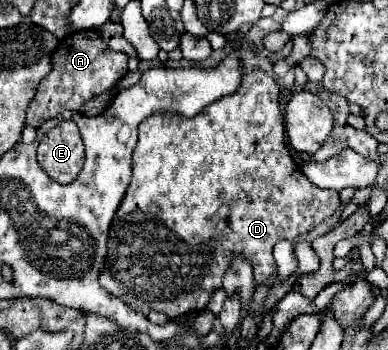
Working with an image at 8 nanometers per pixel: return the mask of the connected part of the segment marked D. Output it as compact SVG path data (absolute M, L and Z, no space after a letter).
M252 71L242 79L236 93L216 99L214 103L204 107L204 111L200 111L194 117L160 113L160 115L152 115L152 117L148 117L140 123L140 127L138 127L138 145L136 145L134 157L132 157L132 181L126 189L126 195L124 195L124 199L122 199L122 203L120 203L120 207L118 207L114 219L112 219L110 231L108 231L108 243L106 243L108 251L106 251L104 267L100 271L100 287L106 289L112 297L122 299L130 309L140 311L142 315L148 315L150 311L160 311L160 313L168 315L168 319L178 319L178 317L188 315L188 313L204 311L208 307L212 295L218 289L222 289L224 271L230 267L234 257L246 257L254 267L256 283L264 285L266 281L272 279L272 275L276 271L276 261L274 261L274 255L272 255L274 245L282 239L296 239L298 235L308 233L316 225L330 219L332 213L338 207L340 207L338 193L328 191L328 189L318 189L316 185L312 185L290 155L290 149L288 149L288 143L286 143L284 117L282 117L280 105L278 105L278 85L276 85L276 81L264 71Z

